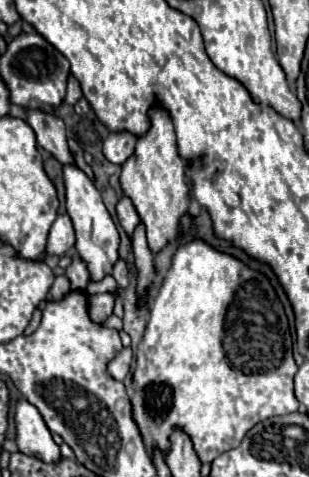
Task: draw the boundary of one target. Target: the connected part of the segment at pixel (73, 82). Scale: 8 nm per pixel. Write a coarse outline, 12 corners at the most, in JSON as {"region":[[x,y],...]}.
{"region":[[69,77],[65,103],[75,105],[81,99],[81,87],[75,77]]}

